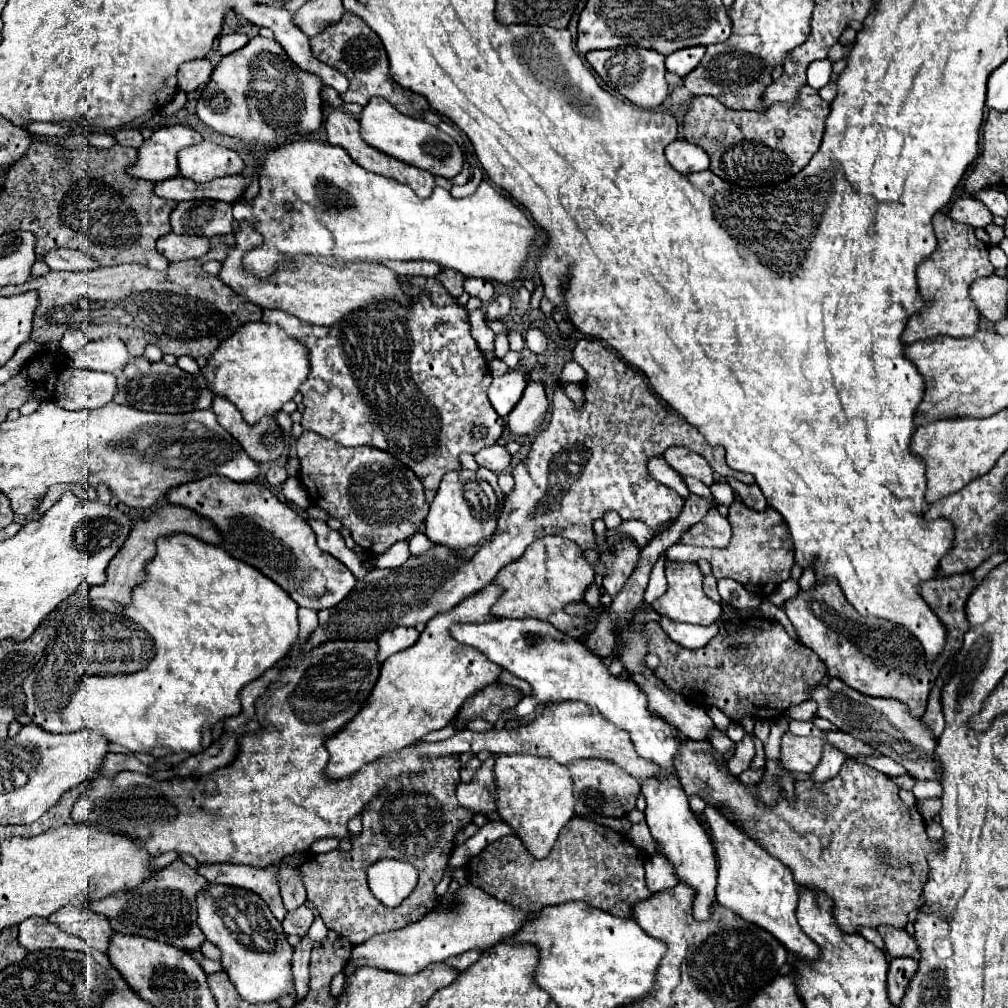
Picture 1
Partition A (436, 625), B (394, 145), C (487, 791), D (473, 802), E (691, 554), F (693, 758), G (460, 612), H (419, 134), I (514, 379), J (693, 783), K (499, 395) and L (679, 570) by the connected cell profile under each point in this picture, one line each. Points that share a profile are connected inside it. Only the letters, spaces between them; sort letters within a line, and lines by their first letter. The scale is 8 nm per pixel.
A G
B H
C D
E
F J
I K
L

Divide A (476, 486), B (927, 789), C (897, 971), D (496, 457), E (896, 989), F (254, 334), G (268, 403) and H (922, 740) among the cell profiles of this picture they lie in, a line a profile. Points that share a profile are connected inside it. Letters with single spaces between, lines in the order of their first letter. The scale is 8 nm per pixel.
A
B
C E
D
F G
H

